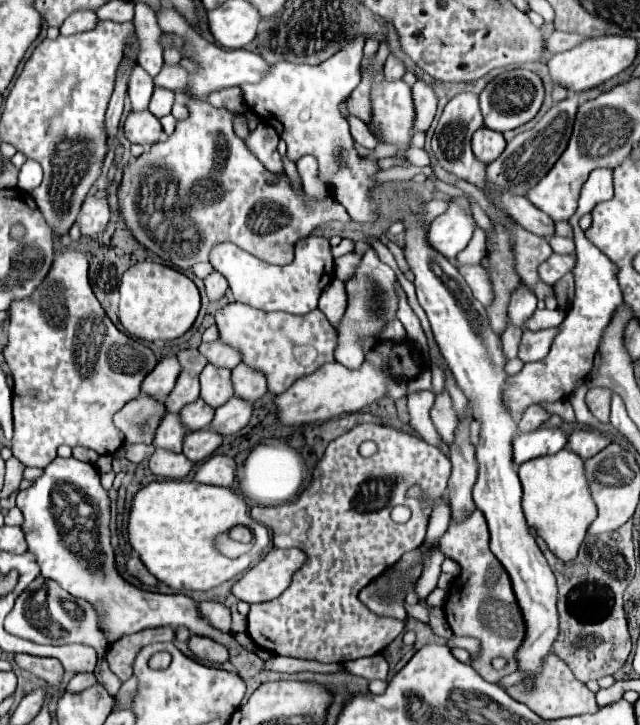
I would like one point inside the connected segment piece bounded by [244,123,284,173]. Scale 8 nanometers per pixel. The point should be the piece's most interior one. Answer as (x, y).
(262, 141)

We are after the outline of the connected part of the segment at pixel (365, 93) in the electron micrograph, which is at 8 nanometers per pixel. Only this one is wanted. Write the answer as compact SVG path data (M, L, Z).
M364 71L362 83L346 99L346 105L348 105L350 115L360 117L366 125L370 125L370 117L372 117L370 115L370 87L372 87L372 75L368 71Z

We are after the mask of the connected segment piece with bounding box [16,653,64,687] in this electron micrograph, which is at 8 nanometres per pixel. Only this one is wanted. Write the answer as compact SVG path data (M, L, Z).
M16 655L16 665L42 677L48 685L58 687L64 679L64 667L58 659L52 657L34 657L34 655Z

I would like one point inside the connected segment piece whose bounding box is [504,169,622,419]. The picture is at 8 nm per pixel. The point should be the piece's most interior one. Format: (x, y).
(597, 296)

